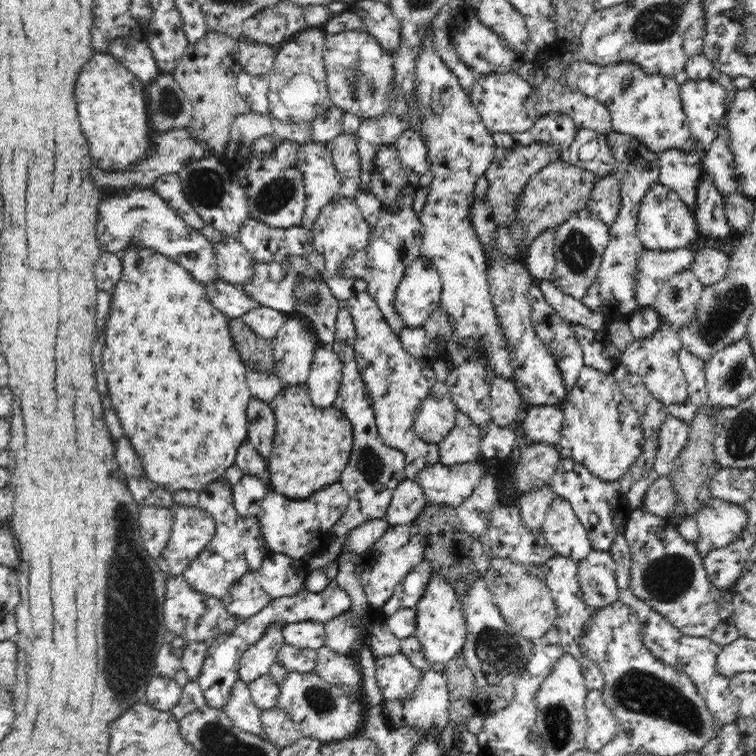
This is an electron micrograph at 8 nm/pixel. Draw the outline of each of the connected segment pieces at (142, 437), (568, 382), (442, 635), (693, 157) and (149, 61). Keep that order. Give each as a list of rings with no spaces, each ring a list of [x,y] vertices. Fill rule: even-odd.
[[[140,243],[128,245],[118,255],[124,270],[122,270],[118,284],[110,292],[112,294],[112,308],[108,321],[106,321],[106,342],[102,348],[102,368],[106,372],[112,406],[120,416],[120,422],[126,430],[126,436],[132,442],[147,478],[172,494],[177,490],[184,489],[198,492],[216,479],[224,477],[226,470],[235,463],[238,447],[247,439],[248,420],[246,418],[248,415],[246,412],[248,412],[248,403],[252,398],[247,379],[244,380],[247,378],[248,365],[243,362],[231,337],[230,319],[220,310],[214,308],[212,304],[209,304],[205,286],[197,282],[180,264]]]
[[[536,284],[529,289],[527,296],[532,308],[532,321],[533,327],[536,330],[536,337],[542,341],[542,344],[546,346],[546,349],[548,349],[556,359],[558,370],[560,371],[565,384],[567,400],[568,393],[572,390],[573,385],[576,384],[576,381],[578,380],[579,372],[585,366],[580,342],[576,339],[576,336],[573,333],[572,326],[574,324],[562,319],[560,315],[546,303],[542,291],[538,289]]]
[[[434,571],[427,582],[423,597],[416,603],[415,637],[419,640],[422,652],[430,661],[432,668],[441,670],[448,660],[452,660],[458,652],[464,649],[467,628],[462,612],[462,603],[458,600],[456,591],[440,573]]]
[[[667,150],[658,154],[659,182],[679,194],[687,207],[694,209],[697,186],[704,174],[701,153]]]
[[[116,38],[108,46],[108,53],[124,63],[128,71],[145,84],[151,83],[162,74],[151,48],[144,39]]]

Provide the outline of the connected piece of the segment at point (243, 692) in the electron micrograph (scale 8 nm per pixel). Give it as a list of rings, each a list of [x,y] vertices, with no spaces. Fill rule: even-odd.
[[[238,680],[234,683],[230,698],[222,709],[235,727],[264,740],[268,739],[260,720],[261,710],[251,699],[249,685],[245,682]]]

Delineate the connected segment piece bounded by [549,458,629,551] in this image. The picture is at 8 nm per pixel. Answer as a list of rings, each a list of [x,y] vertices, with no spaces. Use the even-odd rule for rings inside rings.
[[[561,458],[549,485],[558,497],[567,500],[576,513],[576,518],[587,530],[593,550],[609,551],[614,539],[624,528],[629,507],[626,494],[621,491],[619,481],[604,481],[592,474],[582,463],[571,458]]]

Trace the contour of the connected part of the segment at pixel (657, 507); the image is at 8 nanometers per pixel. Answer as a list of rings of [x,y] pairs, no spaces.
[[[669,477],[657,478],[648,487],[640,507],[660,518],[670,518],[676,508],[676,491]]]

